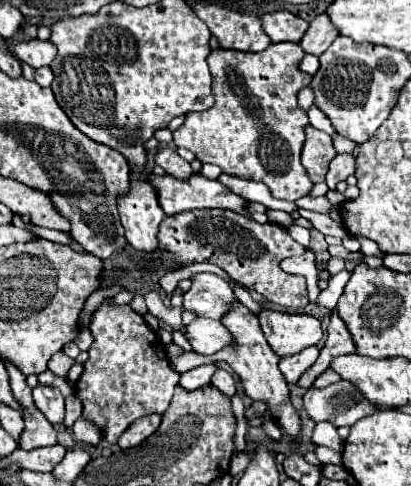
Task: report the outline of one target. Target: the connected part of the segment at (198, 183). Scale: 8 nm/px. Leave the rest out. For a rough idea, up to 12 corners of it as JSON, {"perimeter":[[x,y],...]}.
{"perimeter":[[149,174],[167,216],[247,202],[201,174],[179,180]]}

